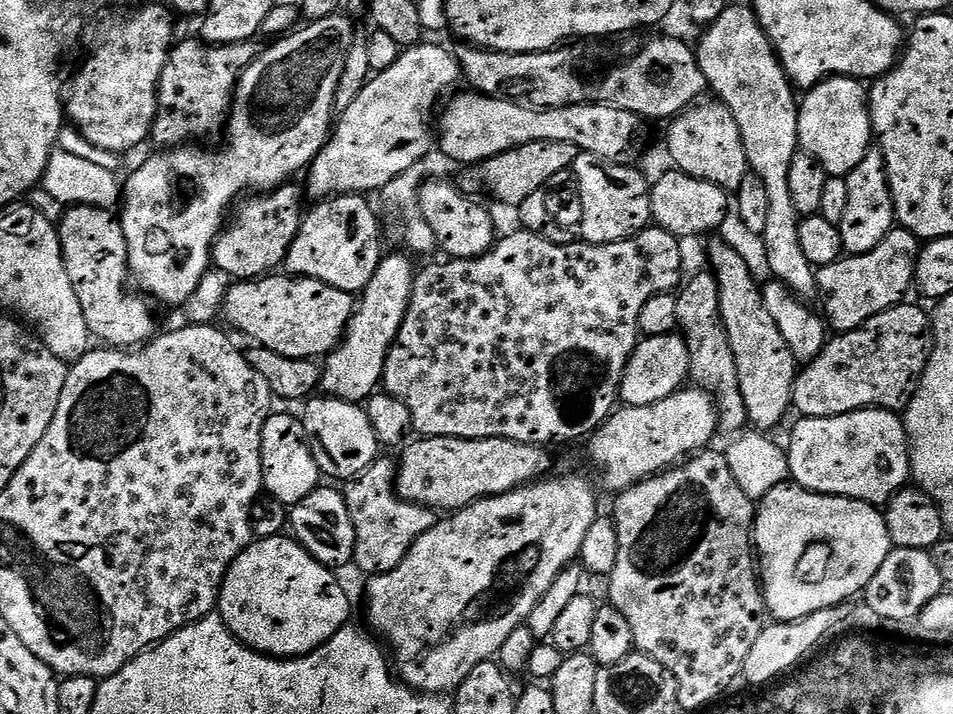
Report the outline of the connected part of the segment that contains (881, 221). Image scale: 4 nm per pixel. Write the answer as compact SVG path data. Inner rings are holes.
M870 150L854 170L846 177L850 186L850 202L846 206L846 215L840 223L840 233L847 255L857 256L874 250L890 234L896 224L896 211L888 185L888 171L884 156L878 150Z

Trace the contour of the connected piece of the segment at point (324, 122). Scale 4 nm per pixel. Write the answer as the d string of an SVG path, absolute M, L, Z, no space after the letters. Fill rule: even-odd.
M345 14L327 16L321 20L314 20L297 27L287 35L282 35L275 42L272 42L268 49L261 51L254 62L240 75L240 81L236 83L236 95L232 97L232 110L228 114L226 125L226 137L228 144L221 148L200 148L204 146L181 146L179 148L169 148L157 151L157 156L152 156L132 177L123 185L122 188L122 209L118 219L122 230L126 234L126 244L128 246L128 265L131 275L141 284L139 287L153 301L164 304L176 304L183 306L198 290L198 282L213 267L212 248L216 245L216 239L226 227L226 221L230 216L230 209L237 203L236 196L243 197L249 190L259 190L260 192L271 192L273 188L279 188L282 184L287 184L293 179L295 172L303 173L305 169L315 160L316 155L323 150L331 136L334 127L334 113L336 112L336 95L338 94L338 78L342 78L342 70L346 70L346 58L350 54L353 44L357 43L356 28L352 25L352 20Z

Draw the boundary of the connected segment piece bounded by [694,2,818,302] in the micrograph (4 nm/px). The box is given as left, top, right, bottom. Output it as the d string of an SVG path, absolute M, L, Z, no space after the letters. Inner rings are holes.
M729 3L716 21L703 29L704 37L694 48L696 61L715 99L726 105L730 114L734 114L734 122L738 122L751 175L762 178L766 185L770 215L766 218L762 243L771 275L781 280L801 300L812 302L818 296L817 269L812 267L802 251L798 239L802 217L790 198L790 162L794 162L794 154L800 148L798 96L795 96L794 85L776 57L766 30L760 25L756 9L744 4Z

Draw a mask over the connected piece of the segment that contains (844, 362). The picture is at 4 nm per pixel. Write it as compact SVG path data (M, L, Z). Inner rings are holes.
M898 303L890 310L882 310L882 314L874 314L874 318L854 330L833 335L825 344L822 354L799 369L792 387L792 408L800 411L801 417L814 418L841 416L847 412L857 412L859 408L907 408L928 365L928 355L932 353L932 322L929 313L924 313L916 304L908 303Z

